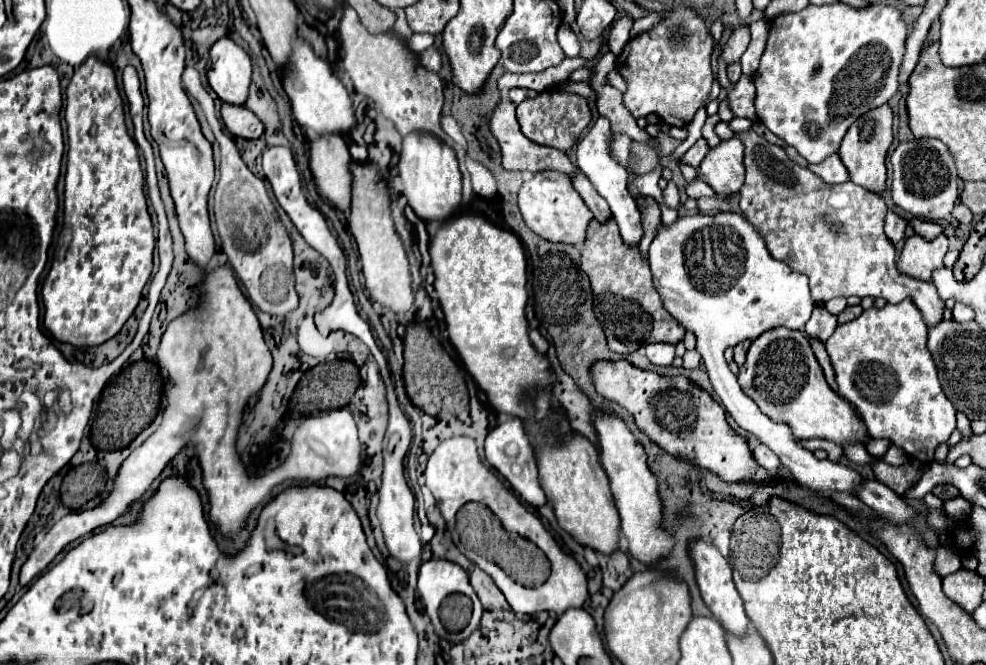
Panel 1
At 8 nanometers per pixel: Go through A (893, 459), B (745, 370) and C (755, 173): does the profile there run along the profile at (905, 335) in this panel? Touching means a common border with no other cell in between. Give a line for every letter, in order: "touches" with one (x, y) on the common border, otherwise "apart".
A: touches (902, 449)
B: touches (857, 411)
C: touches (916, 308)

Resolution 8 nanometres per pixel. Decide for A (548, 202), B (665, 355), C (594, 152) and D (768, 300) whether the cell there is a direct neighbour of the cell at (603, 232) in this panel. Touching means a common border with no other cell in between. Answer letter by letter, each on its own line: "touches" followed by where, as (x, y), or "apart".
A: touches (585, 231)
B: touches (660, 342)
C: touches (620, 233)
D: touches (660, 296)

